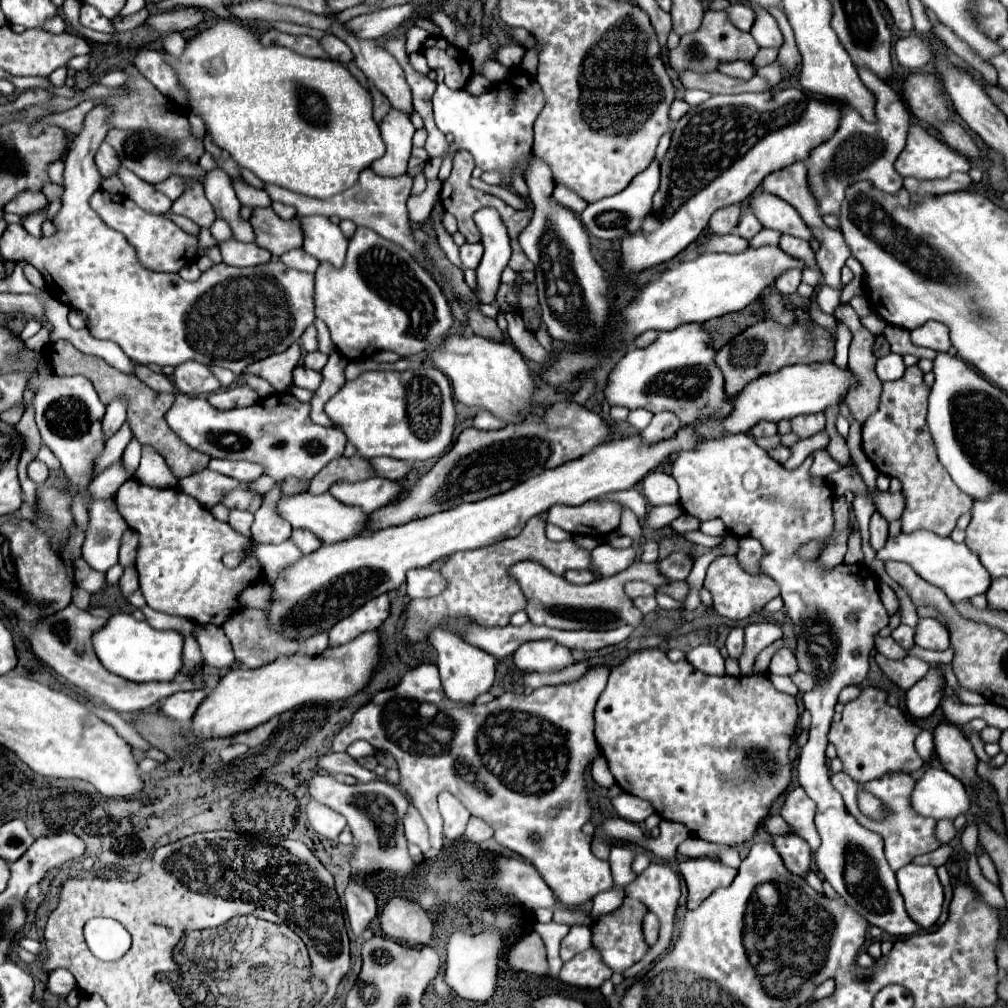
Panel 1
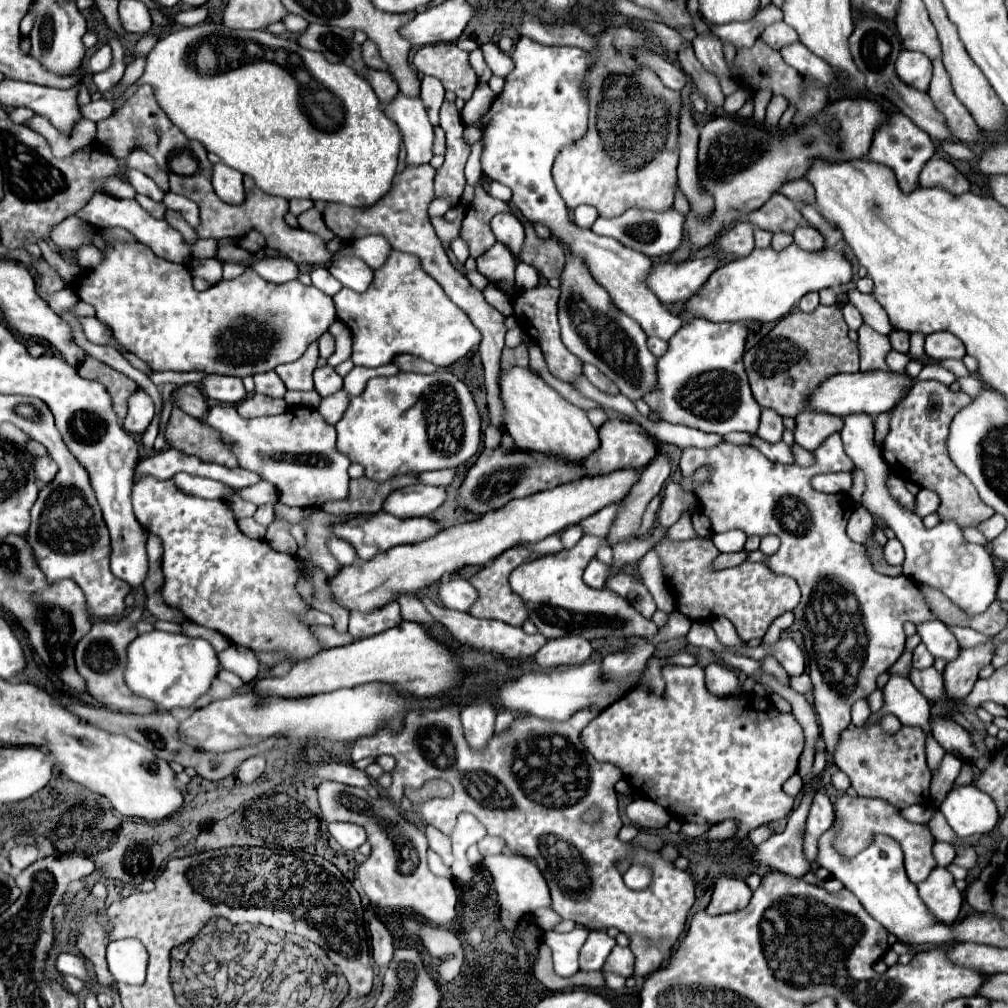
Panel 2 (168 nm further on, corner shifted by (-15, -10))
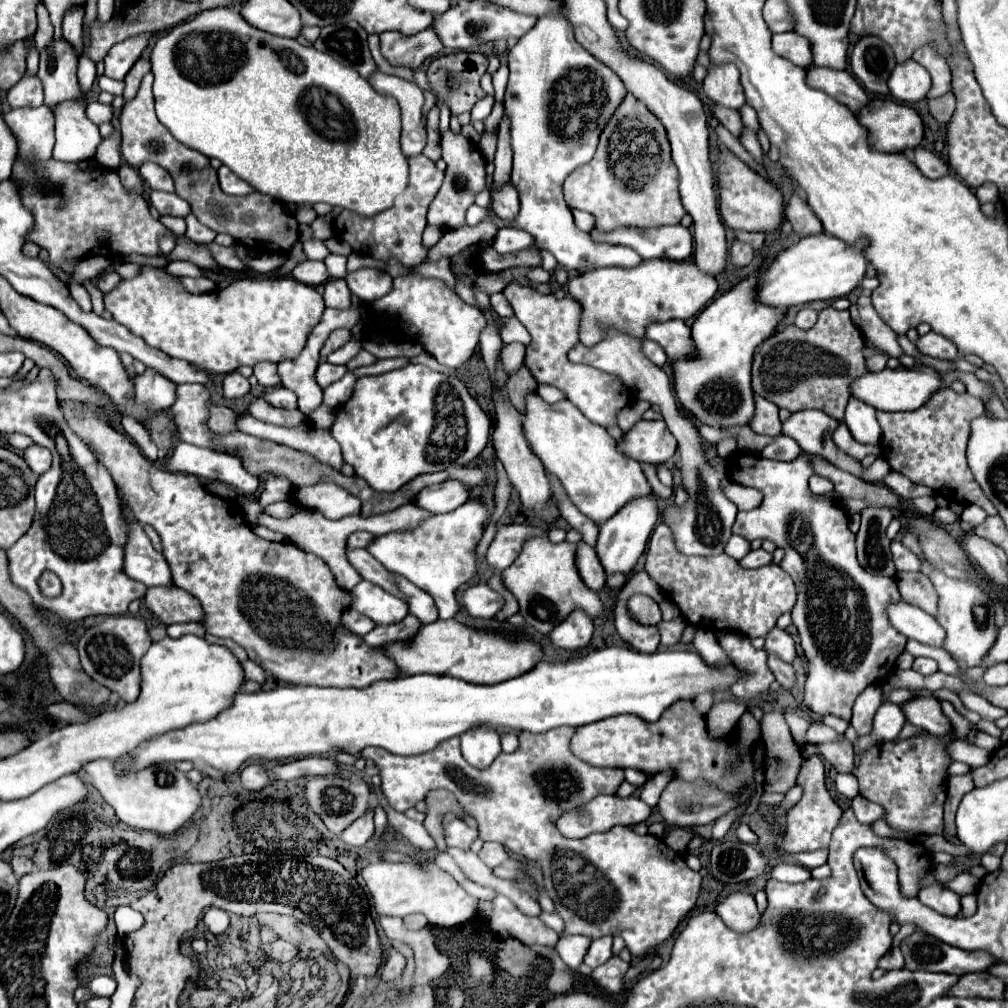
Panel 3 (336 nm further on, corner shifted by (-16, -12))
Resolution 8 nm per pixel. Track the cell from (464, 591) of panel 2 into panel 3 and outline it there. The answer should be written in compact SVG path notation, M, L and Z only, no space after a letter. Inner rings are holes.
M478 584L478 586L470 586L464 590L462 606L468 610L470 616L494 618L496 612L504 606L504 596L488 588L488 584Z

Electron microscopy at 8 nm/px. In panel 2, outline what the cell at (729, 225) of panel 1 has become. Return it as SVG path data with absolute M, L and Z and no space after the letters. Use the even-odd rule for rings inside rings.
M737 222L733 228L723 232L719 242L721 242L721 250L725 254L733 254L735 258L751 254L751 250L755 248L753 246L753 224Z

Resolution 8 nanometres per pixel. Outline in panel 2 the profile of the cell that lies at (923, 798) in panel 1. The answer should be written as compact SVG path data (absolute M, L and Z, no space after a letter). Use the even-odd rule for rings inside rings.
M971 784L951 788L939 810L959 836L989 834L999 820L993 798Z

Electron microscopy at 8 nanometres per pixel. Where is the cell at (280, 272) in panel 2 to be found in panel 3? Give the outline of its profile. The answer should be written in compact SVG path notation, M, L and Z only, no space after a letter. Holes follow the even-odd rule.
M306 260L302 264L298 264L294 270L292 270L292 278L304 282L304 284L310 284L310 286L318 286L318 284L324 284L330 274L324 266L324 262L314 262L314 260Z

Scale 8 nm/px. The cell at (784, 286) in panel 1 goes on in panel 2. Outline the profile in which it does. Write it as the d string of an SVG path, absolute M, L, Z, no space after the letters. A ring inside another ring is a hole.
M811 292L811 294L805 294L799 302L799 310L801 312L813 312L815 306L819 304L819 294L817 292Z

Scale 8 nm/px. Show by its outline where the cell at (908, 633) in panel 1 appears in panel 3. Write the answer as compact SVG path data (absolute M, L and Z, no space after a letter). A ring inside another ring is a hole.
M916 658L912 668L914 668L916 672L924 674L924 676L930 676L930 674L938 672L938 664L936 664L936 660L932 660L932 658Z

